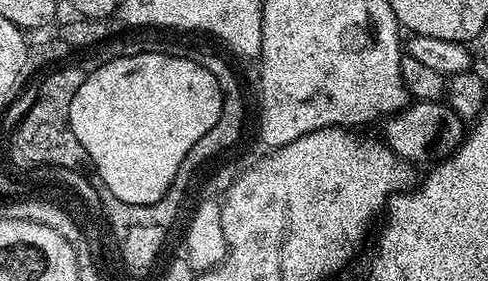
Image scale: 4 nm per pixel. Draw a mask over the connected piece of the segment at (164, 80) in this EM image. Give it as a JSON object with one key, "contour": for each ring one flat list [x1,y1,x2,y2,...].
{"contour":[[159,51,133,54,132,56,115,56,107,60,99,70,84,75,77,94,73,94,73,102,69,106,69,119,73,121,73,131,79,132,81,146,87,147,89,154,95,156,95,169,99,178,105,182,105,186,108,187,112,194,123,203,153,204,162,198,166,191,169,190,174,175,177,174,179,161,185,158,185,154,213,128,213,124,217,122,217,118,221,114,223,95,217,86,217,78,213,78,213,74,209,74,209,70,205,70,203,66,192,58,181,55]]}

